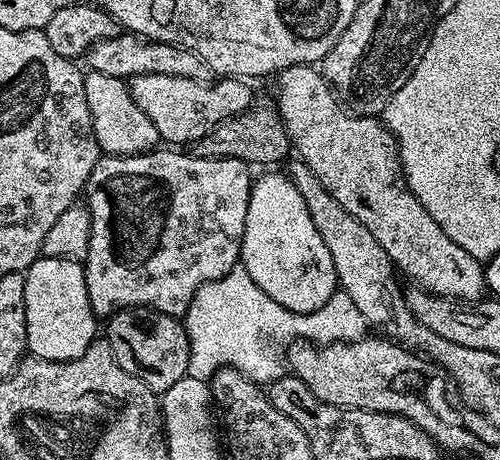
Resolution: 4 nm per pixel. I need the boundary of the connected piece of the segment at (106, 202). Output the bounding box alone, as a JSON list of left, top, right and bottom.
[84,147,252,319]

